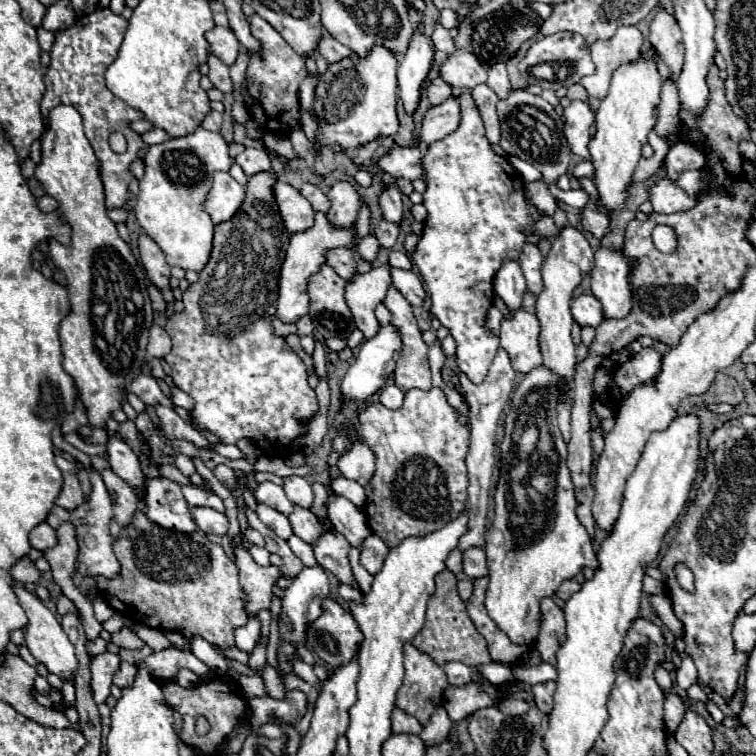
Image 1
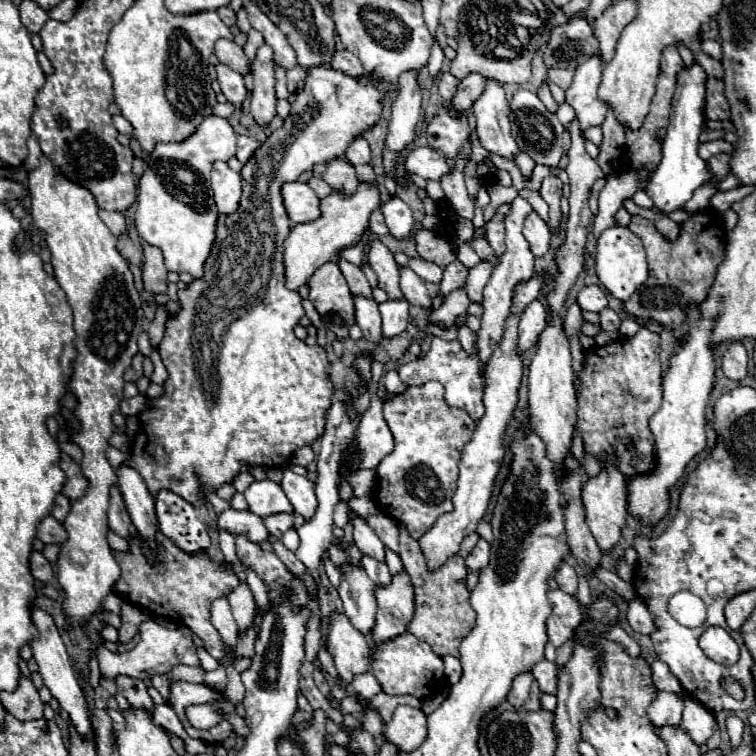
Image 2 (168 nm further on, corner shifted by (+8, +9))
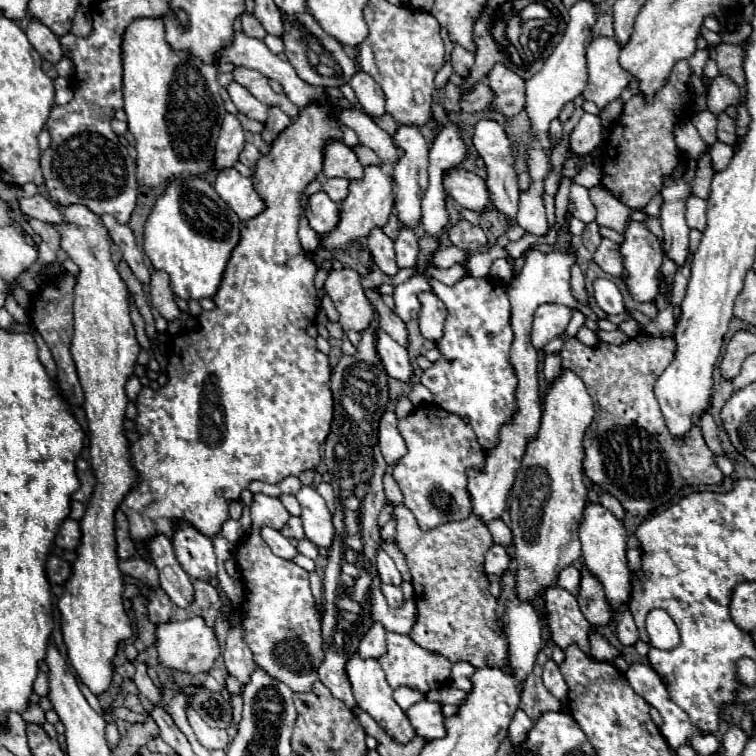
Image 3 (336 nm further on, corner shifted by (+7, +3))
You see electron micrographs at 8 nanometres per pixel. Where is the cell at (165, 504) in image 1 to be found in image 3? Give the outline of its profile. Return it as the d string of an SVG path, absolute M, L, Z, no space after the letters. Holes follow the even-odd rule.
M180 523L174 531L172 545L182 569L192 579L210 581L216 577L216 555L210 537L202 535L188 523Z

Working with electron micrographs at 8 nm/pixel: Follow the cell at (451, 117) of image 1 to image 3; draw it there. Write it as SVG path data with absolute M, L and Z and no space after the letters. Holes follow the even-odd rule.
M498 63L488 73L488 85L496 93L492 109L502 113L504 117L518 115L524 109L524 79L502 63Z

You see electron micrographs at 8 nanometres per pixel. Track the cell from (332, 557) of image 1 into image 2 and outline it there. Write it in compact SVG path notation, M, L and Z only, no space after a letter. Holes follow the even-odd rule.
M343 563L339 571L341 571L341 585L337 591L343 601L345 615L351 619L355 629L369 635L375 623L375 611L377 611L377 601L373 597L375 583L357 565Z

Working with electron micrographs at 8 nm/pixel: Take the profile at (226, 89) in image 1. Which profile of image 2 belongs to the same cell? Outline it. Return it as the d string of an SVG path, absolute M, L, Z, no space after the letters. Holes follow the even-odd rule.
M217 63L215 71L217 71L217 81L219 81L221 91L227 97L227 101L233 105L241 105L245 99L245 93L247 93L245 83L243 83L243 75L235 73L233 69L229 69L223 63Z

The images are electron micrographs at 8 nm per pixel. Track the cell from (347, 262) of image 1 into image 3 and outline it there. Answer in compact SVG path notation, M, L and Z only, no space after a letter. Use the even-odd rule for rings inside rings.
M366 289L366 297L370 299L372 307L380 313L380 323L382 323L382 329L394 339L398 341L402 347L408 347L408 329L406 329L406 323L390 309L384 305L384 301L380 301L380 295L372 289Z

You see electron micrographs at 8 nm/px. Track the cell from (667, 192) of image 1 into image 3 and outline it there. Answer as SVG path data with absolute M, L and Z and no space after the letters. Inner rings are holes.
M716 141L710 147L710 157L712 157L714 171L724 171L724 167L728 167L728 163L732 161L732 155L734 155L734 149L730 145L724 145L724 143Z

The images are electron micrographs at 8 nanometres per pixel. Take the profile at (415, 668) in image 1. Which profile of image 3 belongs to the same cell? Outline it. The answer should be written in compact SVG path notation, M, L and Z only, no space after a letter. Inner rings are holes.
M386 633L386 641L388 641L388 653L384 657L380 657L380 665L386 673L386 679L392 689L408 685L408 687L414 687L418 691L428 693L432 689L442 689L450 683L446 679L450 679L452 663L448 659L444 659L440 653L432 653L428 649L422 649L410 637L396 635L396 633Z

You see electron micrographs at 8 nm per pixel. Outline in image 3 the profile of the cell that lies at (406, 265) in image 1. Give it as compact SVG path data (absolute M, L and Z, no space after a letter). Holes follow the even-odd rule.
M464 277L452 287L432 279L432 289L446 303L448 319L446 319L444 337L436 341L436 347L442 351L442 357L430 369L422 373L420 383L434 393L434 401L438 407L442 407L448 413L460 415L472 427L484 451L492 451L492 447L496 447L498 443L500 427L508 425L512 421L512 415L518 409L516 397L514 397L518 379L516 379L516 373L512 371L512 365L508 363L514 333L510 327L510 301L508 301L506 285L498 279L490 281L488 277L480 277L480 279Z

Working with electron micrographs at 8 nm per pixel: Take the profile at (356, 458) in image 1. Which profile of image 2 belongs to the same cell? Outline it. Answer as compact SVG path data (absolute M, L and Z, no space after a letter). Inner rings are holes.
M373 391L371 407L359 421L357 427L357 453L353 465L357 469L377 469L381 459L393 449L393 435L383 419L383 401Z

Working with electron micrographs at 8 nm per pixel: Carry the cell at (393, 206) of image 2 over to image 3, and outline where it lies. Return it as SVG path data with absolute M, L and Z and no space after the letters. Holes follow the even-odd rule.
M402 227L398 239L394 241L396 247L396 263L400 269L414 267L416 265L416 255L418 255L418 235L412 229Z

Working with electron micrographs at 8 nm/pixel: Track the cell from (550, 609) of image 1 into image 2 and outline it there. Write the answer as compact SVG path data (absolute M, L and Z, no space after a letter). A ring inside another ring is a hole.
M561 589L547 593L549 603L553 607L553 615L547 619L547 635L553 647L561 647L571 639L573 629L581 623L583 613L579 609L579 601L573 595L563 593Z

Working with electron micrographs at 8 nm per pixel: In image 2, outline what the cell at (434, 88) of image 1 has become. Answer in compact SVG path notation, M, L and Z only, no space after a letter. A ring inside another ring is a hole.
M441 73L441 75L439 75L439 79L437 79L439 95L441 95L445 101L449 101L449 99L453 97L453 93L455 93L457 83L459 83L459 79L457 79L457 77L453 77L451 73Z

